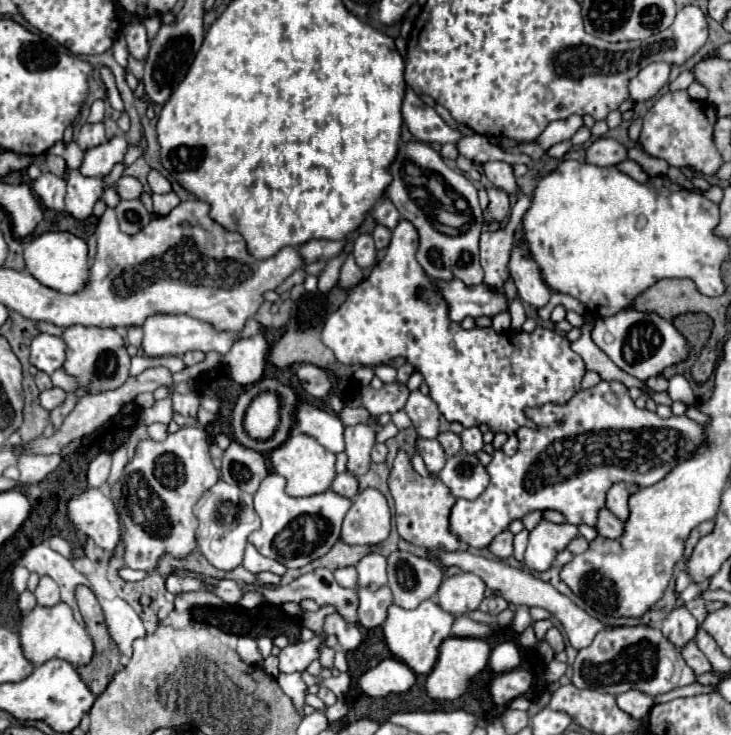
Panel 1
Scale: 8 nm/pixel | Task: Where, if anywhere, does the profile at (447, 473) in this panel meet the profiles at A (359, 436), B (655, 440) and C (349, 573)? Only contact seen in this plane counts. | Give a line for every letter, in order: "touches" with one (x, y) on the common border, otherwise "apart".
A: apart
B: touches (482, 492)
C: apart

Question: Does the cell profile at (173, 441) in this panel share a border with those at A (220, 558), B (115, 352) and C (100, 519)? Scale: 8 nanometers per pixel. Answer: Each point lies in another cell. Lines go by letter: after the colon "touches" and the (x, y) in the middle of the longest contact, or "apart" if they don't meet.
A: touches (196, 516)
B: apart
C: touches (119, 522)

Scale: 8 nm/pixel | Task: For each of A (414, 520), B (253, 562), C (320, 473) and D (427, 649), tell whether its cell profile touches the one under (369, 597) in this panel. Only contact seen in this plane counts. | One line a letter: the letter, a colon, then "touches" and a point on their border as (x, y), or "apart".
A: apart
B: apart
C: apart
D: touches (386, 615)

